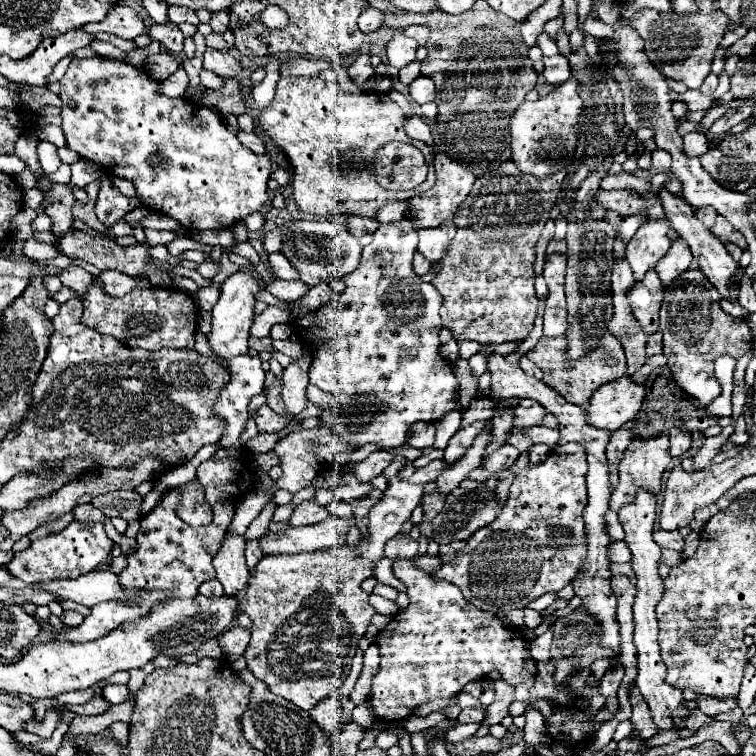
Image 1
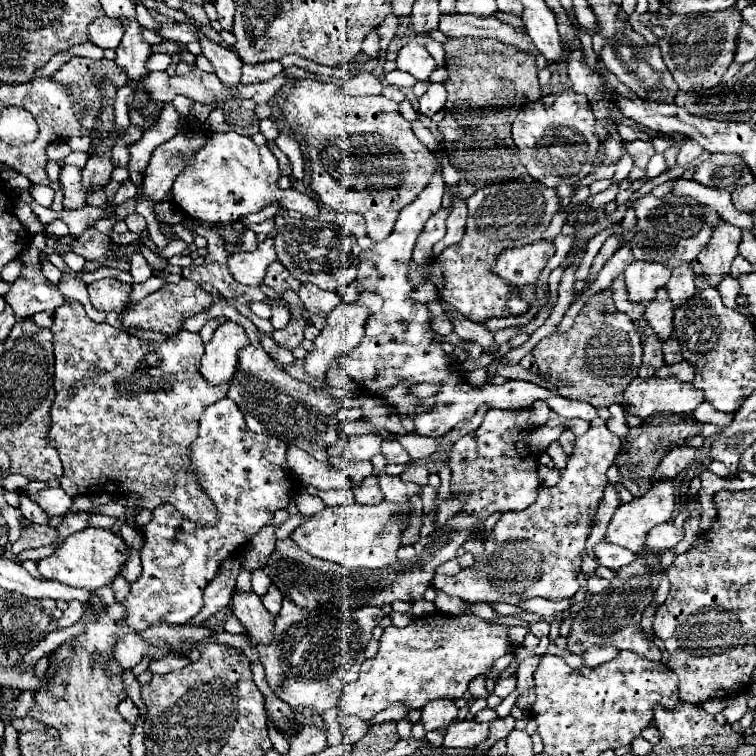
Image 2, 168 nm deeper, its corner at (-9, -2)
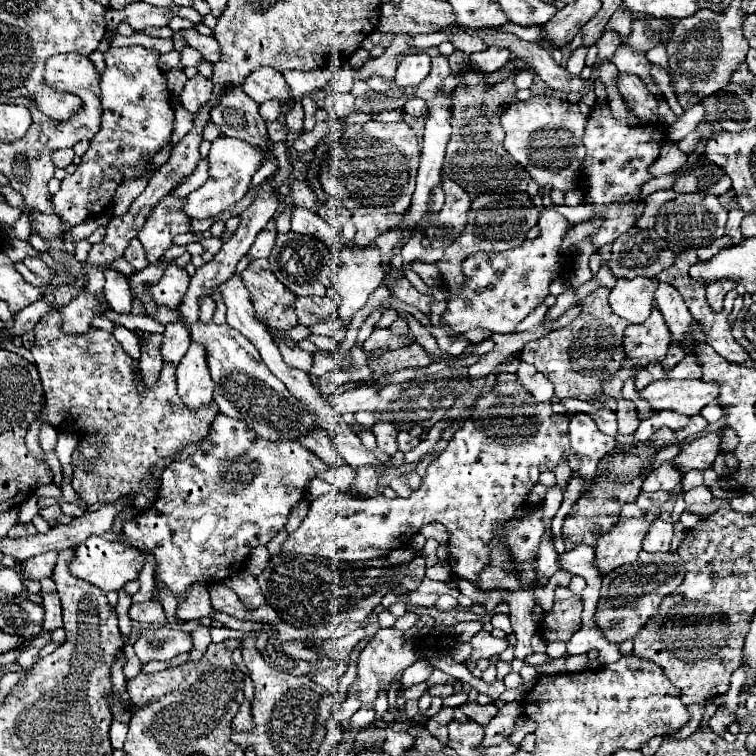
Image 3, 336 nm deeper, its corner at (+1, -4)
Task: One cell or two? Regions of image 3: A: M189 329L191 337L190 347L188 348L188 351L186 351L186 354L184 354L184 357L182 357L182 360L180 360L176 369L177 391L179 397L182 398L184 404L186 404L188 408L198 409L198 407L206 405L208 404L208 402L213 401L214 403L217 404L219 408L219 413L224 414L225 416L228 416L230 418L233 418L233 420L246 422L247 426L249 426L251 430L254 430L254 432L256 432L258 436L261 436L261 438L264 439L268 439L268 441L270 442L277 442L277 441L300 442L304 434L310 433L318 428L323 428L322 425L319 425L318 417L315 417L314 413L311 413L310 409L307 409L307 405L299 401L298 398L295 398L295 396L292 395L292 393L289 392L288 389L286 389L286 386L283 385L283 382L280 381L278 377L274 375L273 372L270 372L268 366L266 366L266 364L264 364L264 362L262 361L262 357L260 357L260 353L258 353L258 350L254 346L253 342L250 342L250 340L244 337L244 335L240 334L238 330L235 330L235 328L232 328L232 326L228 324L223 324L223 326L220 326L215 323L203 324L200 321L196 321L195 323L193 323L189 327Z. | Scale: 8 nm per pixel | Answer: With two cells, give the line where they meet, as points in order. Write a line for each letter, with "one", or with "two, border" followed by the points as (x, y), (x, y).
A: two, border (191, 341), (197, 341), (205, 349), (209, 374), (214, 385), (212, 391), (213, 400)

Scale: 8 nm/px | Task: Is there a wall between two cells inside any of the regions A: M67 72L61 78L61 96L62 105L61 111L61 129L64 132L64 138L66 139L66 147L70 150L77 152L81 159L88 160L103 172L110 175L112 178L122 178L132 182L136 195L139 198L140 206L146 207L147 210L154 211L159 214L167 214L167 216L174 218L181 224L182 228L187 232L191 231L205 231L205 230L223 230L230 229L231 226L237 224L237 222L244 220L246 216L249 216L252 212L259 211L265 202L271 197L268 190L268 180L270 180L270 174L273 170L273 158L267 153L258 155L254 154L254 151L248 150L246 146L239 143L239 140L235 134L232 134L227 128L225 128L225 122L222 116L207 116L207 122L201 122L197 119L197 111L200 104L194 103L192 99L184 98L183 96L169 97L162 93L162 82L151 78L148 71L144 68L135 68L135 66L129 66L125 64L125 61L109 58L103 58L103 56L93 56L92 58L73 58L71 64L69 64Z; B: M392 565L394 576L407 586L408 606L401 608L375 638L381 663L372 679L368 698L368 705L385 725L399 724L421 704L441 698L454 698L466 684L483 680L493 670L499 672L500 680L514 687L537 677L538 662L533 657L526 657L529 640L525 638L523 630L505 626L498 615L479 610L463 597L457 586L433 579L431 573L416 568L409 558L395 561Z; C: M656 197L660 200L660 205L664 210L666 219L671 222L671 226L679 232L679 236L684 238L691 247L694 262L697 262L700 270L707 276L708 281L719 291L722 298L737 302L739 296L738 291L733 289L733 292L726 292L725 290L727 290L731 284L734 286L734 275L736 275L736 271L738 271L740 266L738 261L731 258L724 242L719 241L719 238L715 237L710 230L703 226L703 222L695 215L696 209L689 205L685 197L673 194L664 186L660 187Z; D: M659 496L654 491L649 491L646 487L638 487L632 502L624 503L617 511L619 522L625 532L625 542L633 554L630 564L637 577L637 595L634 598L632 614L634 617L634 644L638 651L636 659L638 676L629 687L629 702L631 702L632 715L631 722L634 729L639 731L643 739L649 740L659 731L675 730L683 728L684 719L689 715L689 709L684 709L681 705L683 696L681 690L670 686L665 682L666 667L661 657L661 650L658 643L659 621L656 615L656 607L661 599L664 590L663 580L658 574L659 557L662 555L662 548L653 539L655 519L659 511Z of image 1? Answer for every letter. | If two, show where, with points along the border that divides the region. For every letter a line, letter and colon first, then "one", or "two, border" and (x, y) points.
A: one
B: one
C: one
D: two, border (634, 682), (650, 710), (654, 724), (658, 728)

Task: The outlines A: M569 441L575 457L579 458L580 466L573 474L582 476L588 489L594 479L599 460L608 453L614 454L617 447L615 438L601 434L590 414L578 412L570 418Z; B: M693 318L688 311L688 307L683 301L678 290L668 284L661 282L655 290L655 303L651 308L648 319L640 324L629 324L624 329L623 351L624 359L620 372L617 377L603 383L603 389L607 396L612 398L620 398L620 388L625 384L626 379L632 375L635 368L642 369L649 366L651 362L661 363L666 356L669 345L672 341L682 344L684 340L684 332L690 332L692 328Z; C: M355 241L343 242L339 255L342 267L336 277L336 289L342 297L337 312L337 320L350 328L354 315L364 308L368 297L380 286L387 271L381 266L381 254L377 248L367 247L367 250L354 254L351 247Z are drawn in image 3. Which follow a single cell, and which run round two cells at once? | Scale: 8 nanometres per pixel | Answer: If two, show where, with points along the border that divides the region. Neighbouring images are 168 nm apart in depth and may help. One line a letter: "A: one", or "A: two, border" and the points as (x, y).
A: one
B: two, border (654, 303), (659, 309), (673, 340)
C: one

